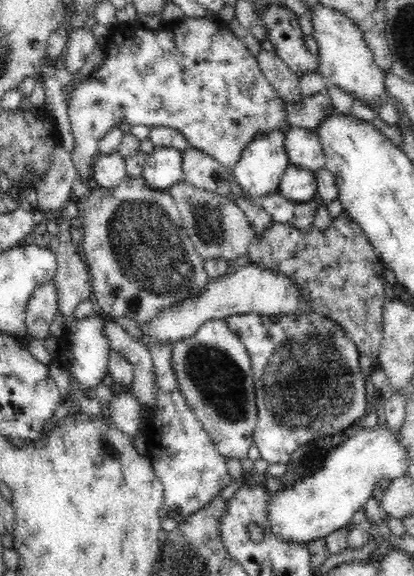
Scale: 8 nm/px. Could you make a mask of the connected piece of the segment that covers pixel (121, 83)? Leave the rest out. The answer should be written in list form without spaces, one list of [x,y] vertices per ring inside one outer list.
[[[185,17],[181,20],[179,26],[174,26],[174,28],[164,27],[157,31],[146,29],[144,26],[138,24],[116,24],[113,27],[113,30],[109,32],[104,47],[106,56],[103,63],[99,65],[98,68],[94,69],[94,72],[91,72],[85,79],[76,83],[74,91],[70,92],[70,98],[67,100],[67,113],[71,121],[72,134],[75,140],[75,150],[73,155],[71,155],[71,159],[75,164],[77,176],[80,176],[80,178],[88,178],[91,176],[92,166],[96,157],[99,155],[97,150],[99,140],[107,132],[110,132],[112,128],[120,124],[130,124],[131,126],[141,124],[142,126],[147,127],[175,128],[186,137],[186,140],[189,140],[190,147],[206,152],[206,154],[216,159],[220,164],[231,168],[238,162],[238,160],[240,160],[243,150],[252,139],[276,129],[282,129],[284,134],[286,134],[287,130],[292,127],[286,122],[286,102],[282,101],[281,97],[278,97],[276,89],[270,84],[269,80],[266,80],[266,77],[259,68],[256,56],[246,48],[246,45],[244,45],[229,28],[226,28],[226,26],[224,26],[224,28],[218,26],[216,20],[211,18]]]

